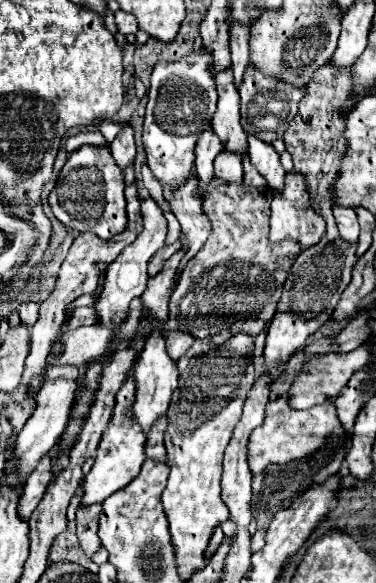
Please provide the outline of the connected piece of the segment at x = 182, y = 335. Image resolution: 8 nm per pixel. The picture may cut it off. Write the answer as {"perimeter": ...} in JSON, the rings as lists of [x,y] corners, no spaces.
{"perimeter":[[[166,332],[166,350],[172,360],[178,360],[192,346],[192,342],[194,338],[186,332]]]}

